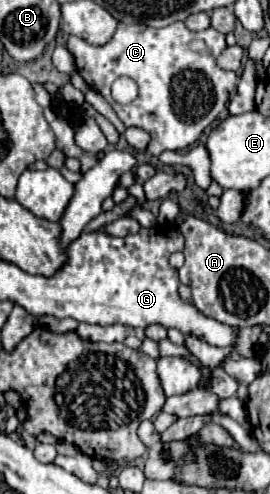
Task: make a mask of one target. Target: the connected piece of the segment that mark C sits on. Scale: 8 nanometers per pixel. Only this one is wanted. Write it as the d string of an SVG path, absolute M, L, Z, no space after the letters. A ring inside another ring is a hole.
M120 23L112 41L104 47L94 47L80 37L68 39L68 51L74 55L76 69L82 79L94 91L104 95L126 127L140 127L150 133L150 155L160 155L166 149L184 151L224 111L230 91L236 87L236 73L226 71L216 63L224 49L226 39L216 29L190 31L186 25L180 25L174 33L166 33L166 27L156 29L138 23ZM194 39L202 39L206 43L206 51L192 51L190 41ZM122 75L132 77L138 85L138 97L128 105L116 103L110 95L112 83Z

